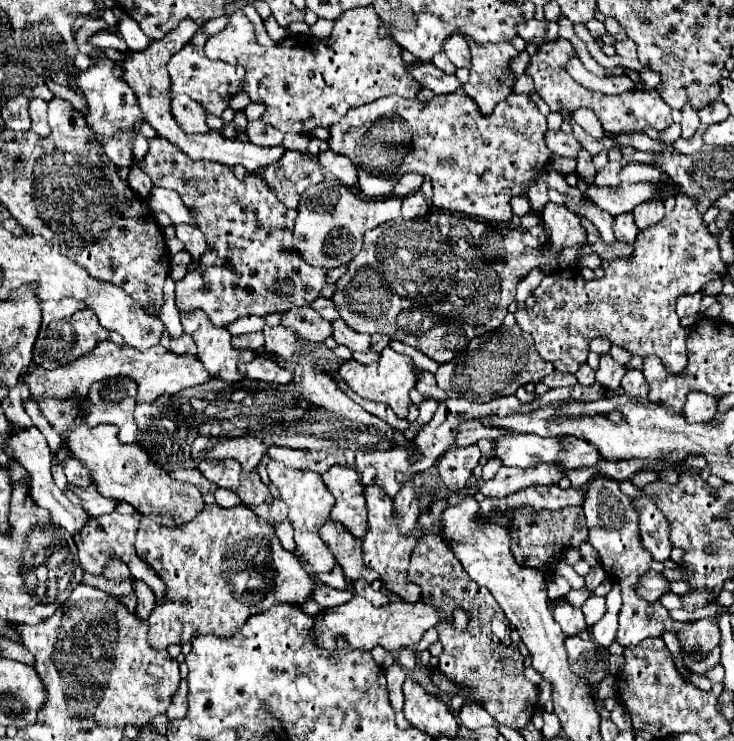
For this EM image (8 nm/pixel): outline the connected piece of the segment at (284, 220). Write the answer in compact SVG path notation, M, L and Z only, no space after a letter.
M162 137L150 139L150 149L142 161L142 171L152 177L154 185L180 193L184 205L196 217L200 231L208 241L208 249L200 257L198 267L194 271L188 271L184 279L176 281L178 311L202 309L212 321L216 321L216 325L226 327L242 315L266 317L270 313L284 313L292 307L306 307L318 299L318 293L324 287L326 269L310 267L300 261L296 253L292 253L292 225L296 221L296 211L280 205L264 181L256 179L254 175L246 175L246 179L240 183L228 167L206 161L192 161L176 145Z

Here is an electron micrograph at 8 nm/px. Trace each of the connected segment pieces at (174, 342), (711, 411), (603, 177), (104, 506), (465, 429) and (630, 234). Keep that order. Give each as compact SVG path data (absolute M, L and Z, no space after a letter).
M164 331L160 343L162 343L166 349L170 349L172 353L196 353L194 341L192 341L192 337L188 337L188 335L182 335L182 337L174 339L174 337L170 337L170 335Z
M692 391L688 393L688 401L684 405L684 417L688 423L702 423L708 421L716 415L718 411L718 401L712 395L706 395L702 391Z
M608 161L606 167L598 169L594 179L592 179L592 185L596 187L608 187L608 185L618 185L620 179L618 179L618 169L622 167L620 161Z
M68 485L68 489L80 497L80 505L90 517L100 517L104 513L112 513L112 507L116 505L116 501L106 499L100 493L96 493L96 485L88 485L88 487Z
M472 419L472 421L462 421L458 425L458 435L456 435L456 445L464 447L464 445L472 445L476 443L478 439L490 439L492 437L500 437L500 433L506 433L504 429L498 429L498 427L492 427L492 425L482 425L480 421Z
M622 213L622 215L616 215L614 217L614 225L612 225L612 229L614 229L614 235L616 235L616 239L618 241L622 241L622 243L634 243L634 239L636 239L636 235L638 235L638 227L634 225L634 217L632 217L632 213Z

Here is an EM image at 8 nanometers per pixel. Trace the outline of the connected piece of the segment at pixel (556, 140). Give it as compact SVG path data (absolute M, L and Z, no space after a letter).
M548 129L546 143L548 143L548 149L552 153L558 153L562 157L576 157L578 151L582 149L572 133L568 135L568 133L562 133L562 131L550 131Z

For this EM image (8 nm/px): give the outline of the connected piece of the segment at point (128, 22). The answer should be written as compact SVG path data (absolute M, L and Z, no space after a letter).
M124 15L124 17L118 19L118 25L112 29L112 33L118 35L128 45L128 49L132 49L132 51L144 49L144 45L148 45L152 41L148 35L144 35L138 29L136 21L132 21L132 17L128 17L128 15Z

